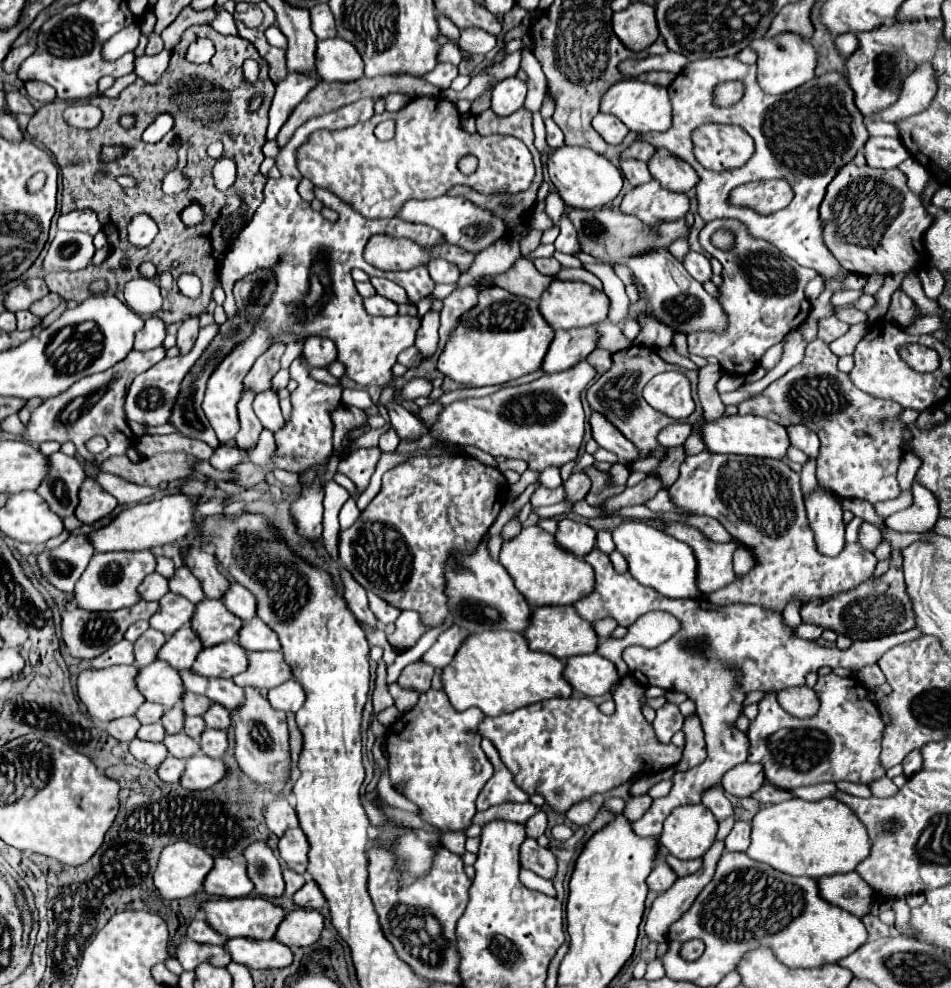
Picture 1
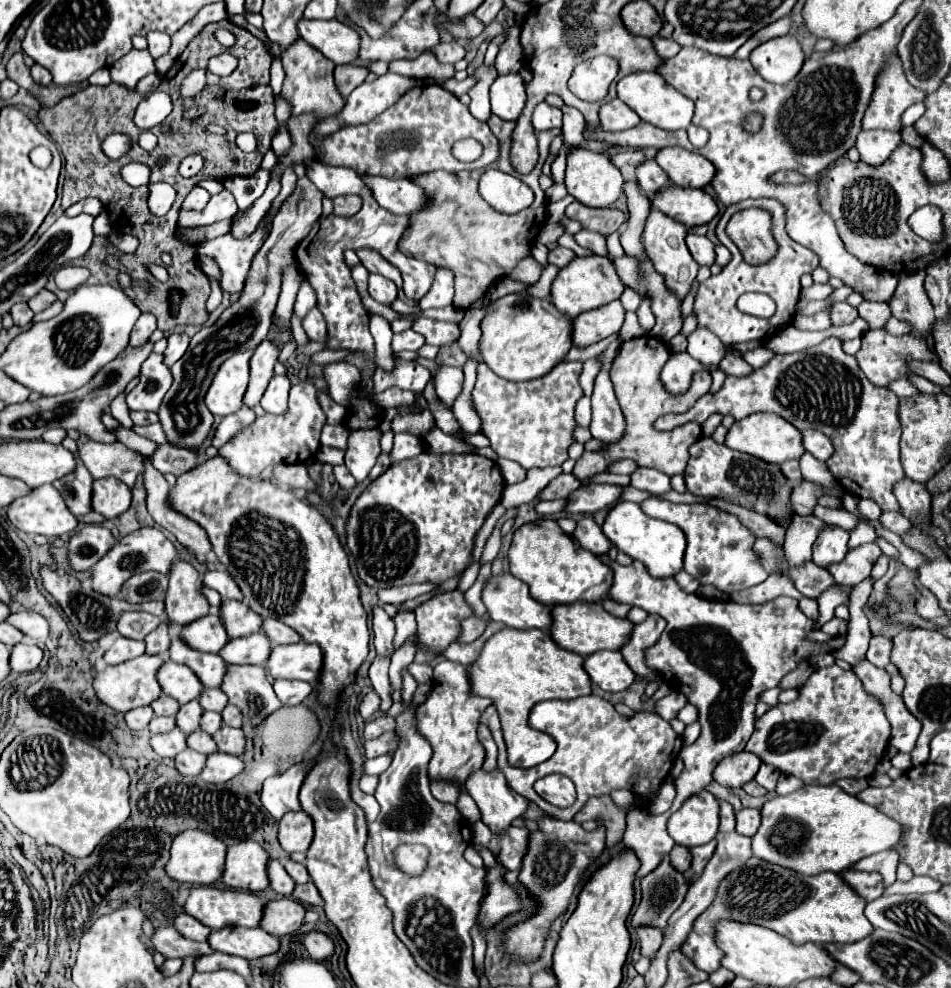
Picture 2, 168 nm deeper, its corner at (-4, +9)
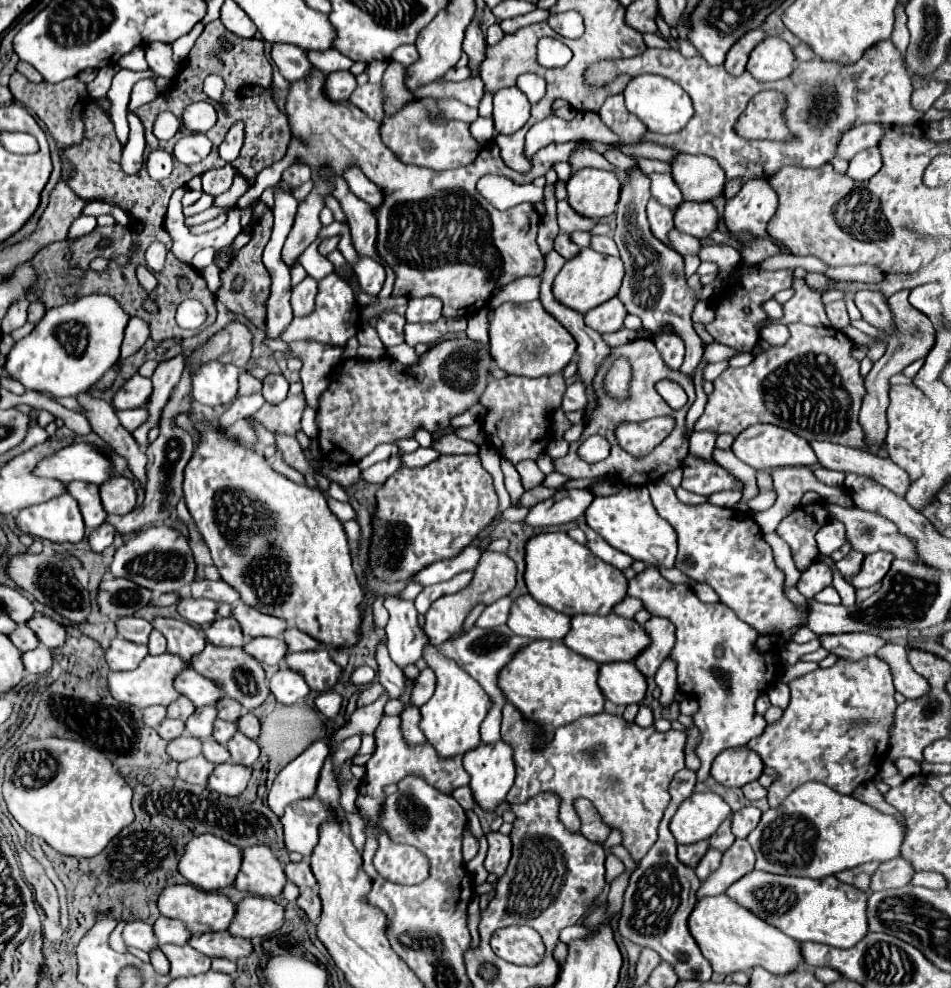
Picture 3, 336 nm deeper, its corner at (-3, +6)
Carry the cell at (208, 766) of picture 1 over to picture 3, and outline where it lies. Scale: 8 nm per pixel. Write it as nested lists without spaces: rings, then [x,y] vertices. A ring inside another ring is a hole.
[[[224,763],[214,769],[214,775],[210,775],[208,785],[216,793],[222,793],[228,797],[238,797],[246,789],[250,777],[252,777],[250,767],[242,767],[236,763]]]

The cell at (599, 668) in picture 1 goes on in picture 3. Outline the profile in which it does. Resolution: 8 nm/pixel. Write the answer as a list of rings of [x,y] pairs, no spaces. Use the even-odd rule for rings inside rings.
[[[606,663],[600,667],[600,689],[616,705],[640,703],[646,697],[646,677],[634,663]]]

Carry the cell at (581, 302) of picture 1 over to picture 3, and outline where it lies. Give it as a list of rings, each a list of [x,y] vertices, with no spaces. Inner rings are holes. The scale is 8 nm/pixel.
[[[582,249],[574,259],[570,259],[560,273],[554,279],[554,297],[564,303],[566,307],[586,313],[604,301],[612,299],[622,283],[624,277],[624,265],[620,257],[606,257],[602,253],[596,253],[594,249]]]

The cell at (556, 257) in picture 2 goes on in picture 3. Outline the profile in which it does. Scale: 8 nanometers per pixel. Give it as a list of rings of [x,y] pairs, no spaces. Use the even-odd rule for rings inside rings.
[[[558,233],[558,237],[554,239],[554,249],[566,259],[572,259],[580,251],[580,247],[570,239],[568,233]]]

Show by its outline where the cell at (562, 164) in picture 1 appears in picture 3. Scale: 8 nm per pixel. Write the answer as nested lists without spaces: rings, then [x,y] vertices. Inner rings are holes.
[[[580,169],[568,181],[568,203],[582,217],[602,219],[614,213],[620,181],[602,169]]]

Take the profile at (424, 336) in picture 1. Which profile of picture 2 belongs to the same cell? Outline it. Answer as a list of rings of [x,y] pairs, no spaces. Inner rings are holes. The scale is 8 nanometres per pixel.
[[[419,316],[415,320],[415,332],[423,334],[426,338],[426,344],[437,347],[450,345],[456,342],[460,336],[459,325],[452,322],[439,322],[433,318]]]

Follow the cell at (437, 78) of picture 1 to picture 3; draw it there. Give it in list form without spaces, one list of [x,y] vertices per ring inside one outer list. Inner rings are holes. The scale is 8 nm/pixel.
[[[404,45],[404,47],[398,47],[398,49],[390,55],[390,59],[398,61],[398,63],[402,63],[402,65],[410,65],[412,61],[418,59],[418,51],[416,51],[414,45]]]

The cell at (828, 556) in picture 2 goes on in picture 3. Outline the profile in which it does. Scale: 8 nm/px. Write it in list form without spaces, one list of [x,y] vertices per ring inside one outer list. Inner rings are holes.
[[[816,561],[812,567],[808,567],[806,571],[802,571],[796,589],[798,589],[806,599],[812,599],[818,591],[822,591],[822,589],[828,587],[828,585],[832,585],[832,571],[830,571],[824,563]]]

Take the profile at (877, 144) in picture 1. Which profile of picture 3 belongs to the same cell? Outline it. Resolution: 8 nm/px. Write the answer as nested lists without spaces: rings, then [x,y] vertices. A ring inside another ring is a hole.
[[[870,147],[862,153],[858,153],[848,169],[846,169],[846,175],[854,181],[868,181],[870,177],[876,175],[876,171],[882,167],[882,157],[880,157],[880,151],[878,147]]]

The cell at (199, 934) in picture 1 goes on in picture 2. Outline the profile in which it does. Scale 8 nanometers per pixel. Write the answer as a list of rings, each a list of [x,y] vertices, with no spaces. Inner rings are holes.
[[[179,914],[175,918],[175,928],[187,936],[187,938],[193,938],[193,940],[199,940],[199,942],[205,942],[211,934],[211,928],[207,928],[205,924],[201,924],[199,920],[195,920],[193,916],[189,914]]]

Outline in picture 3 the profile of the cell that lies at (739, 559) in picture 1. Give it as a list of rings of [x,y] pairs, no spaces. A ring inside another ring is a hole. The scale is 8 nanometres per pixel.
[[[816,501],[810,505],[796,507],[790,515],[786,515],[778,525],[778,535],[790,545],[792,559],[798,571],[804,571],[818,557],[818,545],[814,535],[828,521],[826,503]]]

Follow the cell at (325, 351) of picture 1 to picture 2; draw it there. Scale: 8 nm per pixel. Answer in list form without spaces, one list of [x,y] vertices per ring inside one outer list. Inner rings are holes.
[[[313,308],[307,314],[307,318],[303,320],[303,328],[305,328],[305,332],[307,332],[307,336],[311,340],[325,344],[325,340],[327,340],[327,326],[325,326],[325,320],[323,320],[323,316],[321,316],[321,312],[317,308]]]

